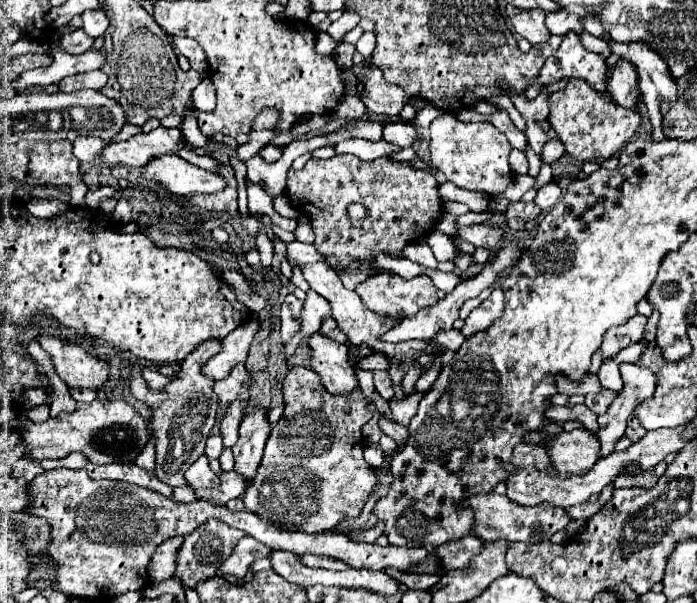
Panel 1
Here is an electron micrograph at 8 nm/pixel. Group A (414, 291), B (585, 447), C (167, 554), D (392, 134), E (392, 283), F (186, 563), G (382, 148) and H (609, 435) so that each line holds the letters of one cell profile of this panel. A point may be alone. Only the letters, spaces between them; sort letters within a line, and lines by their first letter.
A E
B
C
D
F
G
H

